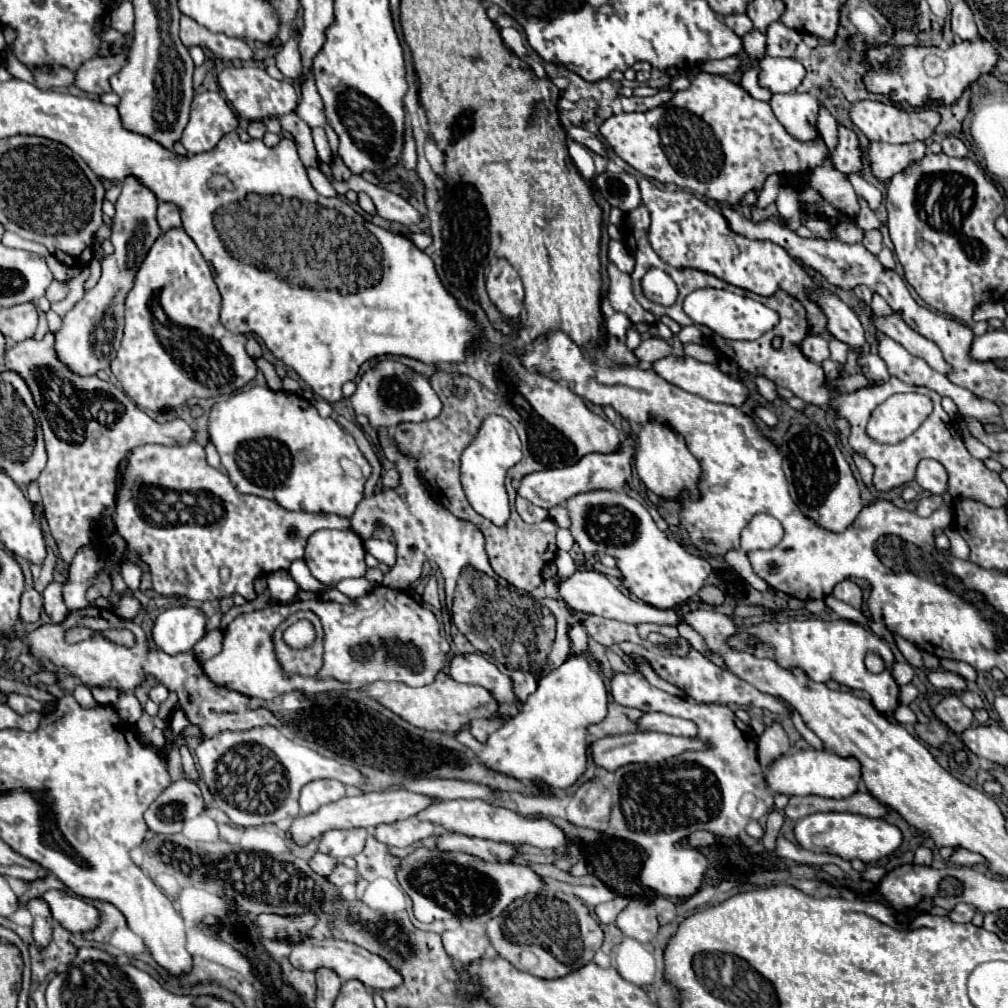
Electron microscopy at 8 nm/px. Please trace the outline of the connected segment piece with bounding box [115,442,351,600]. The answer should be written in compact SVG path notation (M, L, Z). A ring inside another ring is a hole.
M189 442L185 446L145 444L131 452L117 494L115 526L117 532L127 540L129 550L137 552L139 558L149 566L153 588L159 594L177 594L193 600L219 600L241 594L245 600L255 600L257 594L253 590L253 580L257 576L283 568L287 570L291 562L303 560L307 538L313 532L332 528L351 530L351 518L323 512L287 512L273 500L241 494L235 490L227 474L207 464L205 450L197 442ZM223 568L229 572L225 580L221 578Z

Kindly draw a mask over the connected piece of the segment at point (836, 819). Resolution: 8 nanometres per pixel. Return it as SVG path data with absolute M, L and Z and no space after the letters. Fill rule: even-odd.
M817 812L801 818L795 826L795 838L799 846L813 852L831 852L845 860L859 858L867 864L879 862L885 856L891 856L903 842L901 830L883 818L867 818L859 814L841 814L841 812Z

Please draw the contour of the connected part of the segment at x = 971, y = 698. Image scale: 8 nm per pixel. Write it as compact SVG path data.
M963 692L963 696L961 696L961 700L963 700L963 704L967 706L967 708L971 708L971 710L977 710L977 708L983 708L983 700L981 700L981 696L977 694L977 692Z

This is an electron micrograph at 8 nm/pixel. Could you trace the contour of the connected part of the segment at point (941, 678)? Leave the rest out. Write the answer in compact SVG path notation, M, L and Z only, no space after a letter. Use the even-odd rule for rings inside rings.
M946 670L930 671L928 679L934 687L938 689L950 689L950 691L960 693L967 689L967 682L961 676Z

